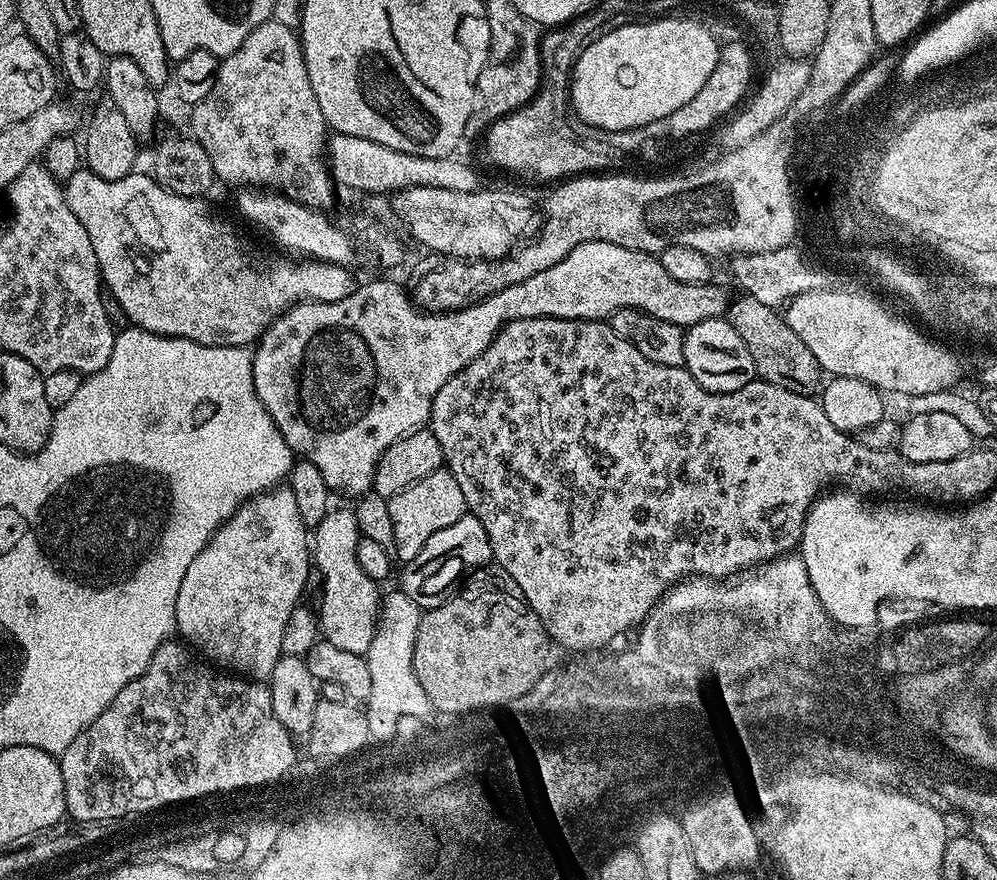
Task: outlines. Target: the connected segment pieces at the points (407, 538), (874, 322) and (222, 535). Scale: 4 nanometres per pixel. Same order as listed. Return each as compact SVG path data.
M441 470L414 482L406 490L388 500L390 519L394 521L394 556L397 561L407 562L426 546L426 541L438 534L438 530L446 530L446 526L458 522L466 514L462 489L447 470Z
M843 295L804 296L803 300L797 301L786 319L794 334L798 334L798 338L810 346L810 354L814 354L829 377L862 378L879 388L881 393L901 392L904 398L946 392L959 385L956 383L960 380L960 360L950 349L923 336L914 325L907 324L903 315L899 314L895 319L886 316L869 300Z
M286 486L260 492L244 501L238 511L212 533L198 558L190 562L186 578L182 578L182 586L178 586L176 632L201 657L215 662L221 669L244 678L267 681L280 661L282 634L286 634L290 614L301 603L308 568L310 572L310 532L304 527L302 514L298 514L294 494Z

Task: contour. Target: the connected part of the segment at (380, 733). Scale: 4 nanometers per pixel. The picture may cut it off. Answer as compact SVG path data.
M393 590L381 599L374 638L366 653L370 666L370 694L364 702L364 713L368 735L373 741L390 741L398 732L398 722L403 716L424 716L433 711L426 690L422 690L414 674L414 638L418 638L421 615L420 605L402 591Z

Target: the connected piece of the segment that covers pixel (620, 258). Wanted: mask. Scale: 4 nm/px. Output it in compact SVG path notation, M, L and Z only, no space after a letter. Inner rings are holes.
M601 240L582 242L578 246L574 246L574 250L570 250L570 254L566 254L566 258L562 258L562 262L554 262L554 266L550 266L546 270L538 270L538 274L534 274L522 282L514 282L514 286L506 286L506 290L493 296L487 296L486 299L479 300L477 304L470 304L456 312L425 312L417 307L411 295L407 291L403 292L394 281L372 280L369 284L361 283L346 298L338 298L338 302L310 300L296 304L287 312L282 313L279 318L273 320L271 326L256 341L252 352L254 390L258 394L262 406L266 406L274 426L278 426L282 438L286 438L286 442L291 446L293 453L297 457L314 462L314 466L318 466L322 478L326 478L326 486L333 493L345 492L346 495L352 496L351 498L359 498L365 492L372 491L374 470L384 451L394 442L401 440L403 436L409 436L411 432L418 431L431 421L434 394L438 394L438 390L442 390L442 386L446 386L446 382L450 382L450 378L454 378L454 374L462 371L469 362L477 360L509 320L538 318L539 316L562 318L563 320L604 320L611 317L613 312L623 308L636 308L639 312L645 312L654 318L662 318L666 322L674 322L680 328L687 330L692 324L703 320L715 320L727 313L730 296L727 296L718 284L713 282L686 286L686 282L678 282L678 278L670 278L670 274L666 274L666 270L662 270L662 262L653 253L630 250L626 246L614 246L610 242Z

